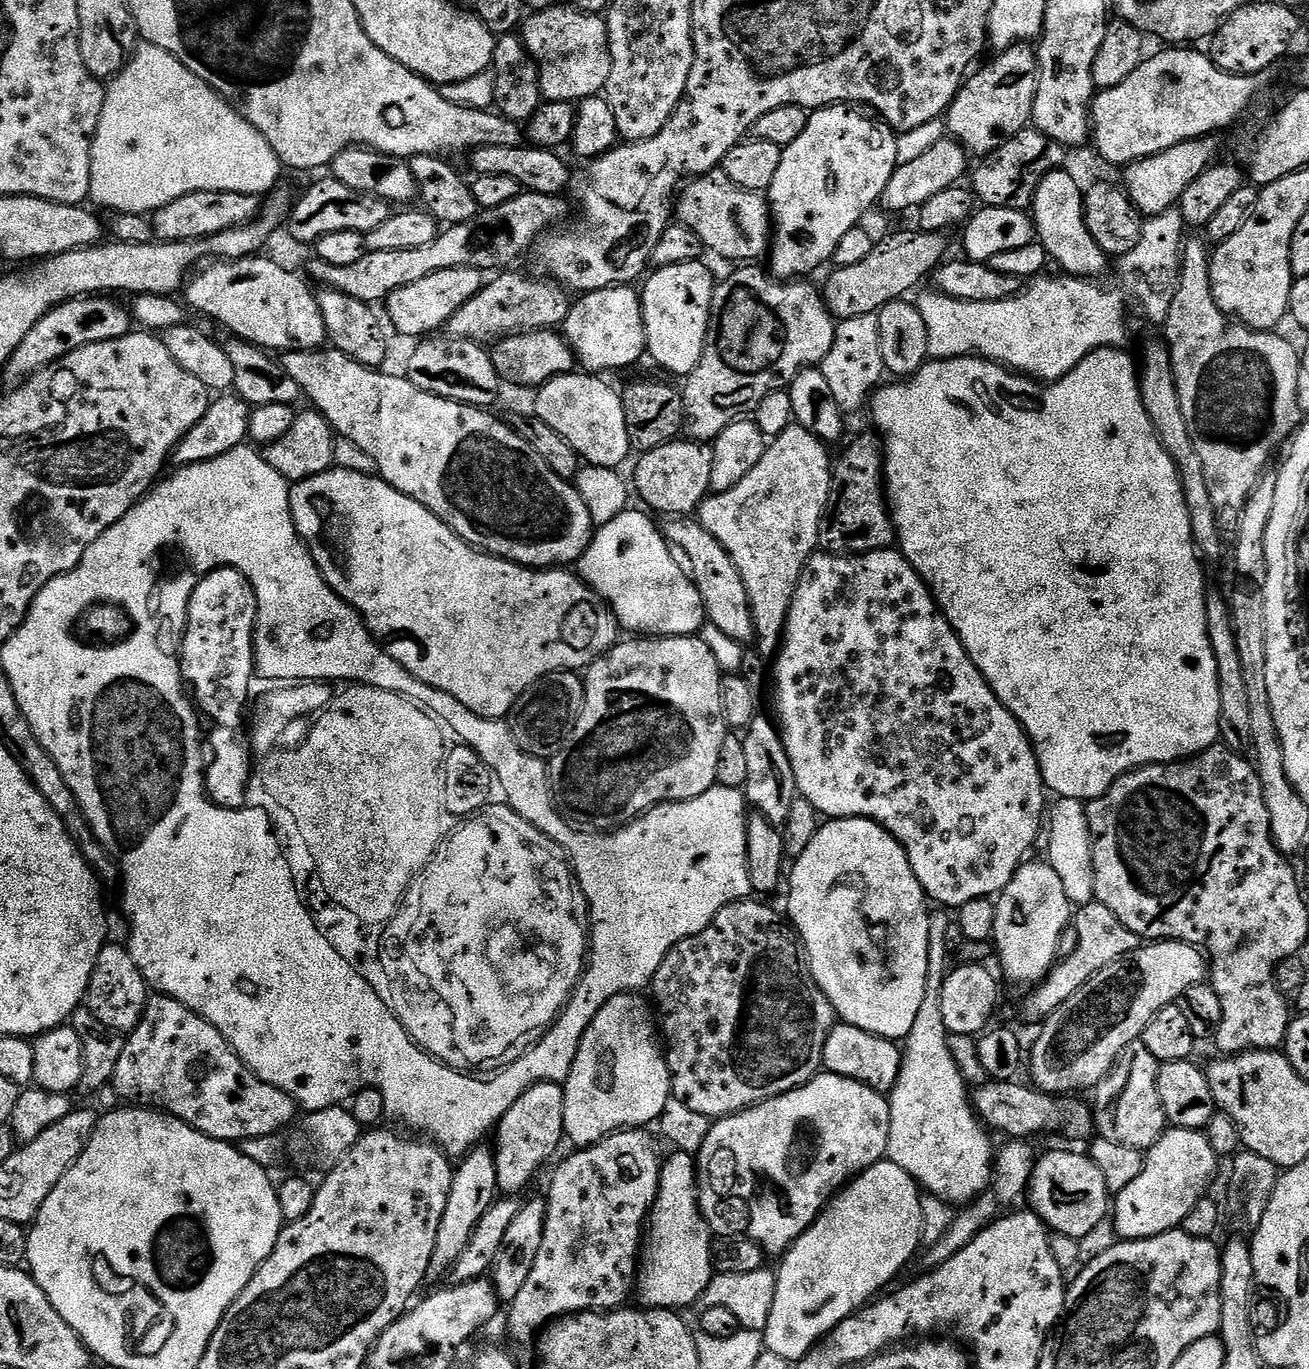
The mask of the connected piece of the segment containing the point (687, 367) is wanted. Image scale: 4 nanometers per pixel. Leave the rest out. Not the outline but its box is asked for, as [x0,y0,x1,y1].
[640,262,714,378]

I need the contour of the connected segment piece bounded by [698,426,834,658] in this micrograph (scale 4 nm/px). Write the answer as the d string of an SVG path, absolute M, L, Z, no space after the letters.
M787 428L765 447L762 458L758 458L758 466L754 466L754 470L750 470L750 474L746 474L738 486L705 496L698 509L700 525L724 547L742 578L756 631L754 644L768 658L775 657L780 647L794 590L806 562L817 551L820 542L820 520L830 494L834 467L833 457L828 457L824 448L827 448L825 441L804 428Z

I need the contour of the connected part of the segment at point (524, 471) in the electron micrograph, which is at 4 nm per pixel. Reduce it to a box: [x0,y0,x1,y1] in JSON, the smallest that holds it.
[282,346,594,570]

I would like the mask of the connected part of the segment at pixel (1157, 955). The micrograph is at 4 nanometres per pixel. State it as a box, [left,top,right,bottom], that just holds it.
[1030,940,1210,1094]

